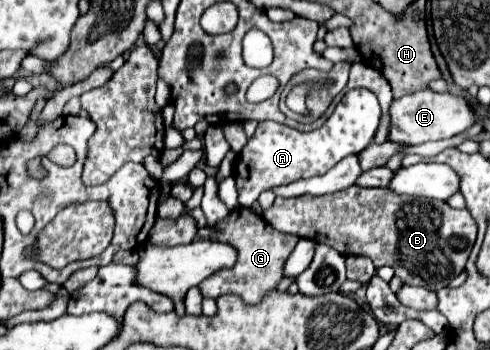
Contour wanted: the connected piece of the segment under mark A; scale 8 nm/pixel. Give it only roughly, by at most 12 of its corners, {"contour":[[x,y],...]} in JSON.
{"contour":[[368,89],[348,91],[302,133],[260,121],[234,163],[238,201],[324,175],[366,149],[380,123]]}

